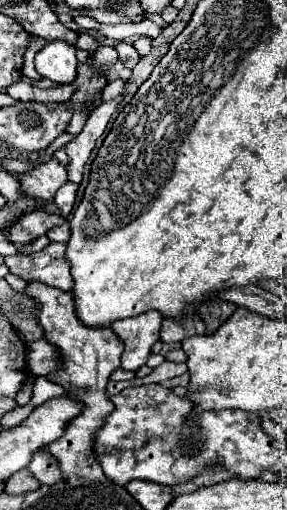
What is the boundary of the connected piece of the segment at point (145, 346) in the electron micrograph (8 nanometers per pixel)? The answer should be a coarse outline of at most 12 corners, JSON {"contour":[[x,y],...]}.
{"contour":[[162,313],[112,323],[126,345],[122,369],[136,371],[146,363],[160,337]]}

